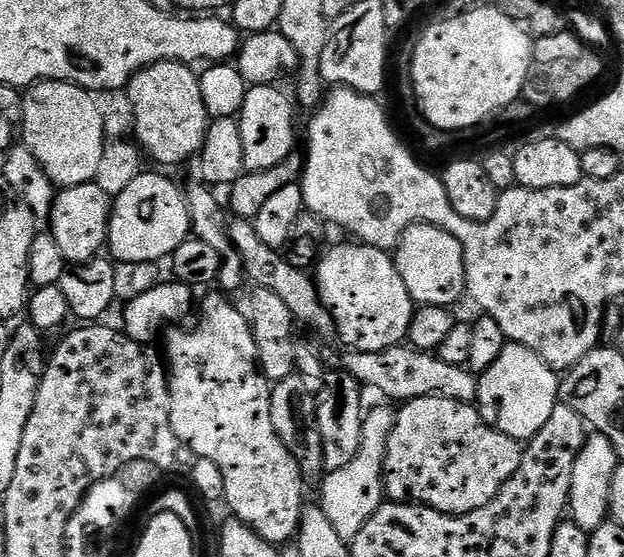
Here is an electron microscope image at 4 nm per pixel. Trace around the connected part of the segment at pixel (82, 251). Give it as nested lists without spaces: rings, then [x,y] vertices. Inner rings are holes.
[[[93,181],[57,190],[56,199],[52,203],[52,211],[46,223],[54,241],[58,241],[58,249],[62,249],[62,257],[69,265],[95,259],[105,250],[113,196],[107,195],[98,184]]]

